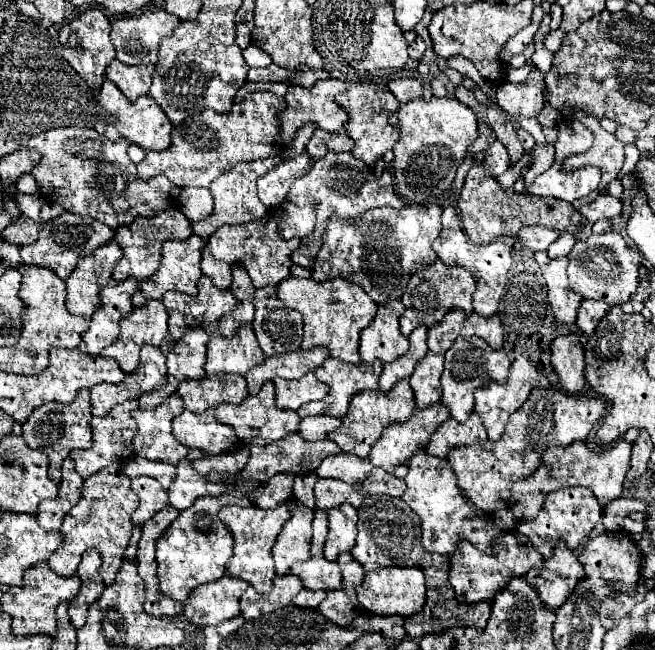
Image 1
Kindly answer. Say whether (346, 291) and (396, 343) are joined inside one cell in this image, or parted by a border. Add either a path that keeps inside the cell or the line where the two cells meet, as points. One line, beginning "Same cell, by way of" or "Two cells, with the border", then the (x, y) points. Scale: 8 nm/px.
Two cells, with the border (362, 363), (359, 354), (360, 335), (375, 319), (378, 305)

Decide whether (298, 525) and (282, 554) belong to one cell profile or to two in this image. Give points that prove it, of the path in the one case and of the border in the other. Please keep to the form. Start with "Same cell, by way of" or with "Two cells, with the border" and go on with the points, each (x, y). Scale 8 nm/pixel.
Same cell, by way of (286, 539)

